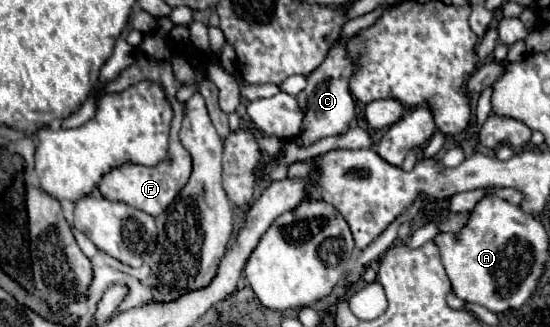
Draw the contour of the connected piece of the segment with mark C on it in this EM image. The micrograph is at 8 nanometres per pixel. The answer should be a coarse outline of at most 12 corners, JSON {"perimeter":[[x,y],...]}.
{"perimeter":[[345,46],[297,94],[299,146],[339,136],[355,114]]}

